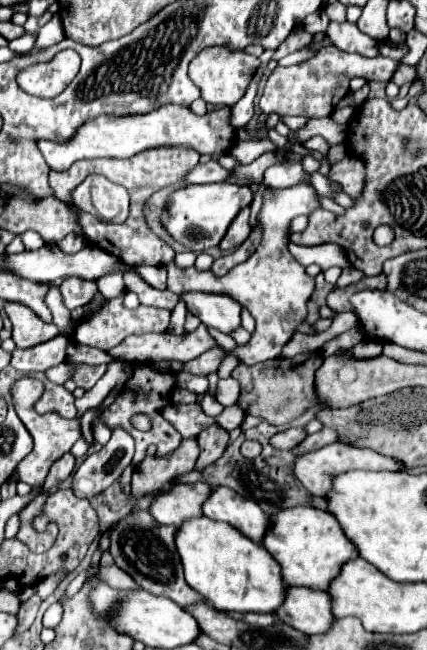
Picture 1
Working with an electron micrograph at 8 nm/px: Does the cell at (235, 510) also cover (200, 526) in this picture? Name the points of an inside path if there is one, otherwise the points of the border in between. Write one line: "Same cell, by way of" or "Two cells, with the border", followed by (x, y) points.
Two cells, with the border (203, 516), (215, 521), (229, 523), (229, 525), (238, 529), (251, 541), (262, 544)

